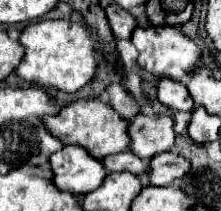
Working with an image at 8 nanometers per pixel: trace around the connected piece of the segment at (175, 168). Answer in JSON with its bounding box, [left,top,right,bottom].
[149,153,189,185]

